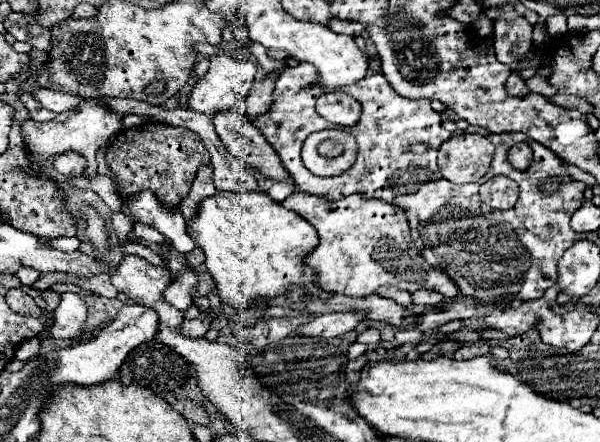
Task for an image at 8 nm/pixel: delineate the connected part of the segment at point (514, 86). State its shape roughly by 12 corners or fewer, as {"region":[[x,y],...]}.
{"region":[[510,74],[506,90],[510,96],[528,94],[524,80]]}

